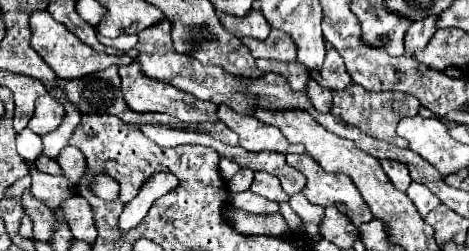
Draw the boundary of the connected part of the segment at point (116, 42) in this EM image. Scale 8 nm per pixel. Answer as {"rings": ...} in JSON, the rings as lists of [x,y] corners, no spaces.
{"rings":[[[132,34],[132,36],[120,36],[120,38],[114,38],[114,40],[108,40],[108,38],[104,38],[104,36],[98,36],[98,40],[102,42],[102,44],[106,44],[106,46],[114,46],[114,48],[118,48],[118,50],[132,50],[134,46],[136,46],[136,42],[138,42],[138,38],[136,38],[136,34]]]}

